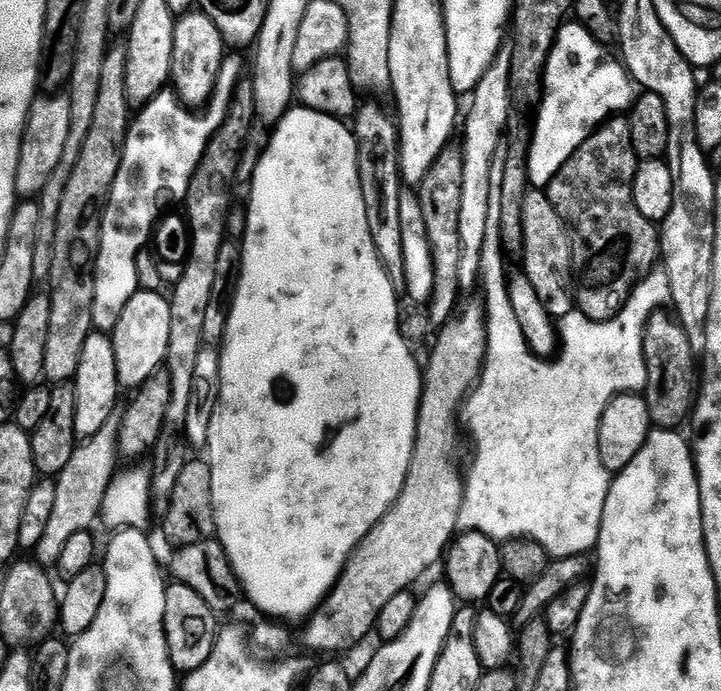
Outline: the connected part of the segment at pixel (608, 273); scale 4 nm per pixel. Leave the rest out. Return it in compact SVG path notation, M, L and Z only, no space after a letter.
M627 118L600 125L547 186L550 202L574 233L572 271L578 277L574 304L591 320L613 320L637 284L661 259L660 232L634 202L638 157Z

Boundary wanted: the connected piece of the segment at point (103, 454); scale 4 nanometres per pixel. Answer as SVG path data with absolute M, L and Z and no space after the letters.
M113 414L98 430L98 434L87 437L74 450L74 458L66 462L60 475L55 477L58 498L54 498L54 511L50 514L50 523L46 526L46 534L42 534L42 542L34 549L34 556L40 562L59 561L66 542L74 534L87 532L96 519L101 519L106 490L112 485L112 479L118 475L118 441L120 439L119 415Z

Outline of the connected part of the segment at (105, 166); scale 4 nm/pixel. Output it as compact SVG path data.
M109 47L102 67L102 86L98 90L98 110L94 110L94 122L90 122L90 134L86 134L86 142L82 142L82 154L78 154L78 166L74 166L74 174L70 174L70 182L66 182L66 190L62 194L62 210L58 210L58 230L54 238L54 258L52 259L52 275L50 285L50 322L48 338L45 342L44 375L52 382L68 382L75 377L78 362L82 358L82 346L86 346L86 338L92 331L92 307L94 306L94 286L96 285L96 259L100 249L100 235L104 221L104 208L114 186L114 178L118 178L120 156L124 153L124 143L128 137L130 123L130 105L128 103L126 62L127 47Z

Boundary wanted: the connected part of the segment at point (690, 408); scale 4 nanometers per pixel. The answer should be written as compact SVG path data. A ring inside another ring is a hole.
M661 310L659 312L655 312L655 314L648 319L648 325L646 326L646 330L644 331L644 357L648 359L648 386L646 389L646 399L648 402L648 409L650 410L650 414L652 415L652 423L657 428L671 428L673 430L679 429L681 427L680 423L683 422L684 419L687 418L688 415L693 415L694 409L698 404L698 389L702 384L702 376L701 373L696 373L696 359L698 359L698 353L695 348L692 347L692 343L690 342L690 338L688 337L688 331L685 330L680 320L677 319L675 315L671 311Z

